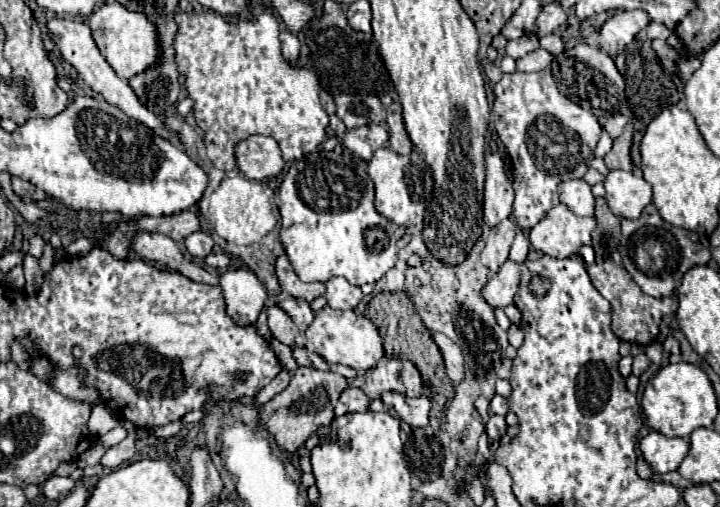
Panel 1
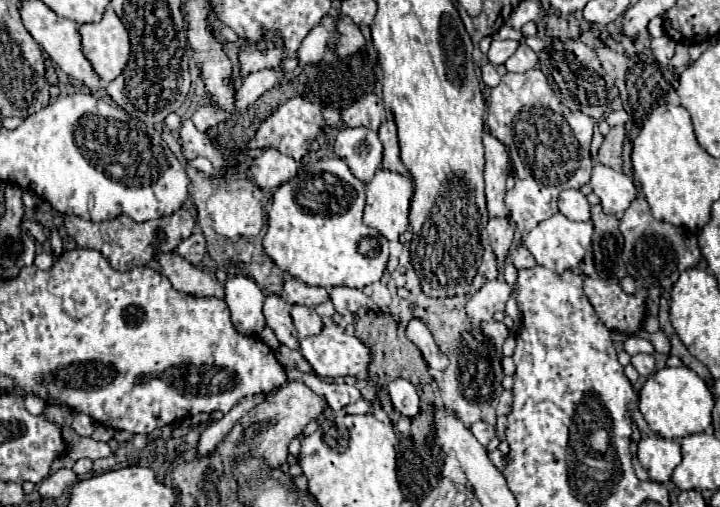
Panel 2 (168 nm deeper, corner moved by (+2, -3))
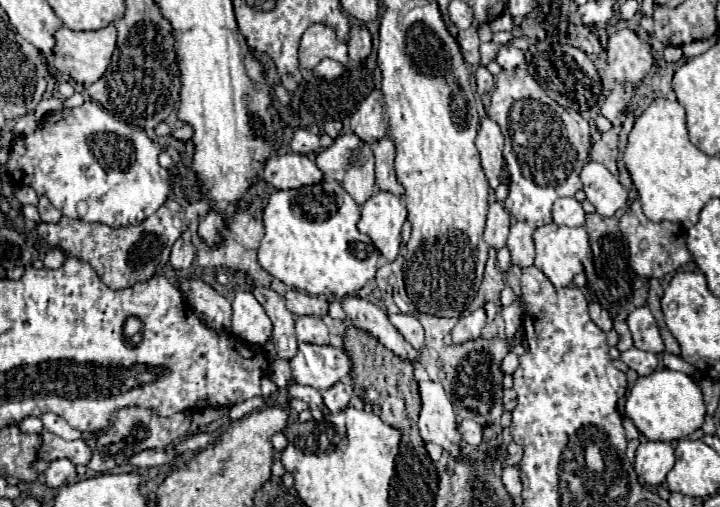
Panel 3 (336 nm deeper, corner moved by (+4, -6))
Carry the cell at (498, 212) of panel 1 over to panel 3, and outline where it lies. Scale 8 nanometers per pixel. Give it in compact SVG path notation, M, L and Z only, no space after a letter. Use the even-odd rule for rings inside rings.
M486 118L480 124L478 136L476 136L476 148L480 152L480 162L482 162L482 170L488 180L488 186L496 190L500 184L502 166L504 166L504 158L502 158L504 140L498 124L492 122L490 118Z

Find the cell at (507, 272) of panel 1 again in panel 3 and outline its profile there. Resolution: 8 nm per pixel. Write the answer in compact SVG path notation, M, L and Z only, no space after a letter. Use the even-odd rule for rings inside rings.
M484 306L474 310L472 314L468 316L462 316L458 320L458 324L452 328L450 332L450 338L454 344L462 344L462 342L468 342L468 340L474 340L480 336L480 330L486 326L486 312L484 312Z

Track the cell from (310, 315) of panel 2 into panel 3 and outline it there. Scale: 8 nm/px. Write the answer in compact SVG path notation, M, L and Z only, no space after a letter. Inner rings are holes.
M296 316L296 336L300 342L328 344L328 328L320 316Z

